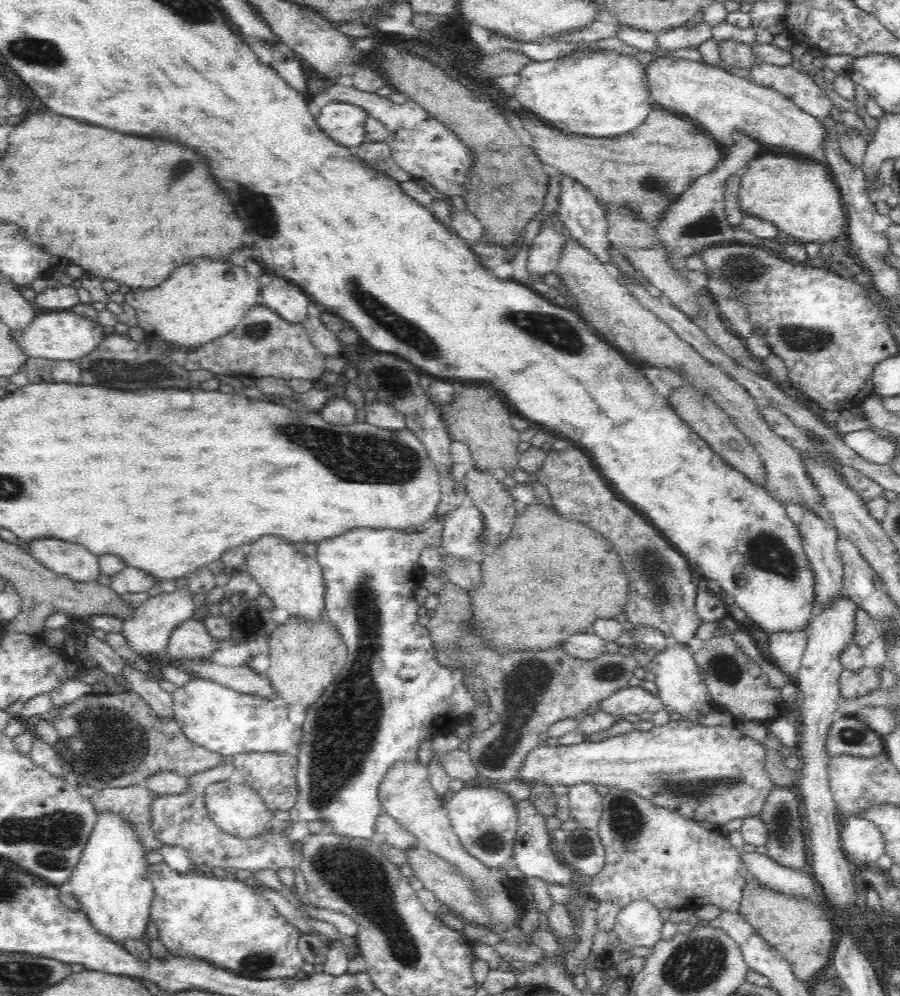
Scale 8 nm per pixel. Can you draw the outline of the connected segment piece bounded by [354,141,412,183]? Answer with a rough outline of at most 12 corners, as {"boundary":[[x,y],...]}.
{"boundary":[[364,142],[354,150],[366,164],[408,182],[385,142]]}

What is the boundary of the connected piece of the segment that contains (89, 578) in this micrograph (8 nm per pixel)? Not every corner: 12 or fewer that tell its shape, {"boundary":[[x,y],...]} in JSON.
{"boundary":[[54,538],[29,544],[44,568],[74,582],[96,582],[98,556]]}

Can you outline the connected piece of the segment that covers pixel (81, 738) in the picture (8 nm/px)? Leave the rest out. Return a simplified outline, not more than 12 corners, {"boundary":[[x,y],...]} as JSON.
{"boundary":[[134,691],[60,708],[66,777],[97,790],[188,778],[225,756]]}

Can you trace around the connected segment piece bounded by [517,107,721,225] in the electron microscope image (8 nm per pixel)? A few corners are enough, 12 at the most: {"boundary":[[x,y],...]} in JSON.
{"boundary":[[658,107],[614,139],[517,115],[540,162],[653,225],[721,161]]}

